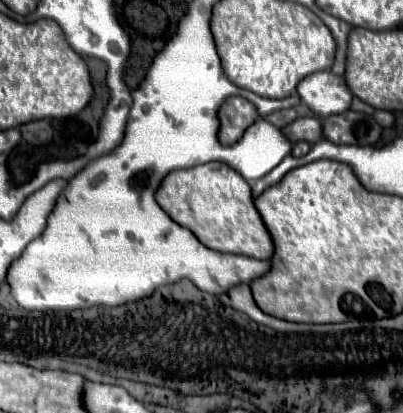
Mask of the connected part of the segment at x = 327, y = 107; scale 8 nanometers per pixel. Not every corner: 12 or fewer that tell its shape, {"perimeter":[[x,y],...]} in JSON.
{"perimeter":[[331,71],[303,77],[295,95],[321,119],[353,99]]}

